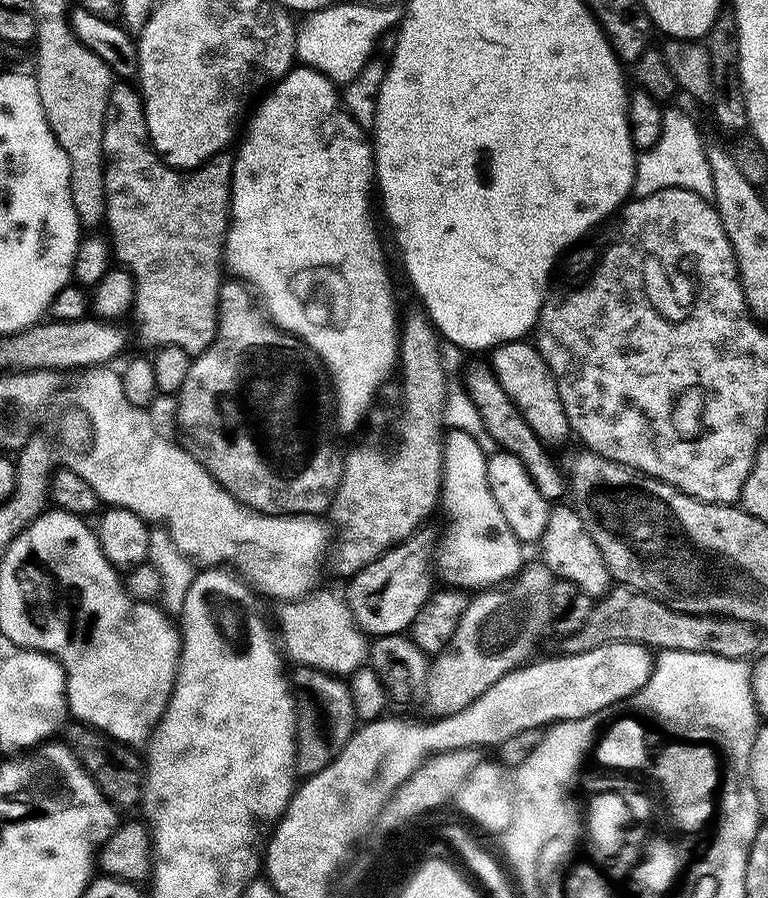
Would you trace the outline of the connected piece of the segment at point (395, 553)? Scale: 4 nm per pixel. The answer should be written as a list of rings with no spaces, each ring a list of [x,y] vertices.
[[[418,530],[409,540],[396,544],[374,562],[370,562],[347,581],[346,603],[361,632],[369,637],[407,633],[418,610],[432,595],[434,585],[434,540],[425,530]]]

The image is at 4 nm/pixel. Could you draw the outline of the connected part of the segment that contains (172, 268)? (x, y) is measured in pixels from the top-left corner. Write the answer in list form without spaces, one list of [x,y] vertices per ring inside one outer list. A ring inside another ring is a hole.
[[[128,82],[113,83],[106,102],[102,130],[104,147],[104,219],[111,255],[119,267],[132,275],[136,336],[148,350],[182,346],[195,358],[206,351],[216,337],[216,303],[220,301],[224,241],[232,215],[232,161],[227,151],[212,156],[191,170],[171,168],[152,149],[144,117],[144,102]]]

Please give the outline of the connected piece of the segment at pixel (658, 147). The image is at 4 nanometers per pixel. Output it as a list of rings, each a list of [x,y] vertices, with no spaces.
[[[664,108],[662,134],[650,150],[639,153],[636,173],[632,183],[632,196],[649,196],[667,188],[685,188],[694,194],[708,198],[712,196],[710,162],[706,158],[706,140],[700,137],[696,124],[680,108]]]

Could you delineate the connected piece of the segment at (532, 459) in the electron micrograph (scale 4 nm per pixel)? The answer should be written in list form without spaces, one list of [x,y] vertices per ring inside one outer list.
[[[487,364],[469,365],[464,372],[463,384],[466,392],[470,396],[477,410],[480,412],[482,422],[488,432],[494,438],[496,444],[506,452],[513,453],[519,461],[526,467],[526,472],[530,474],[534,486],[538,487],[538,492],[549,502],[561,501],[567,493],[565,477],[556,468],[549,452],[551,452],[544,441],[537,438],[536,432],[530,429],[529,423],[521,416],[516,404],[506,394],[498,382],[496,375]]]

